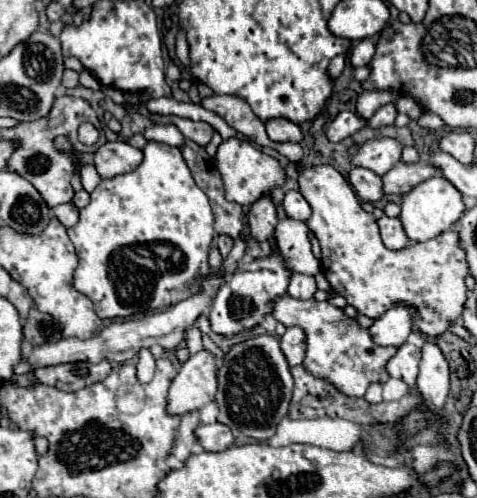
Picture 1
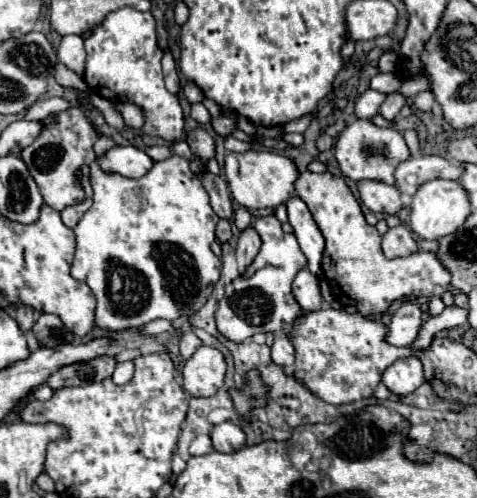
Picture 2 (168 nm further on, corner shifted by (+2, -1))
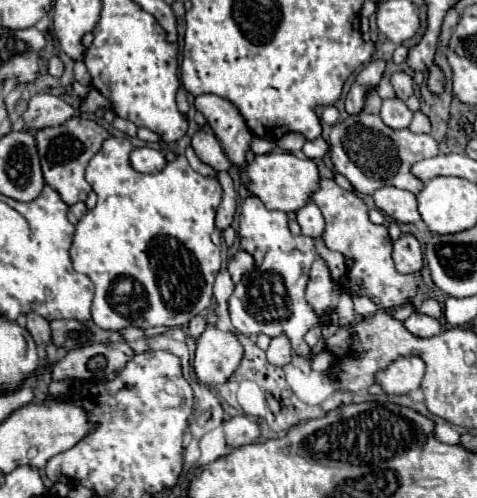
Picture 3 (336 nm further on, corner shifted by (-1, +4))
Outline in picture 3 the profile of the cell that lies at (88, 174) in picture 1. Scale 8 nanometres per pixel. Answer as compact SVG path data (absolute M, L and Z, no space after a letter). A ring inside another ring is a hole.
M79 116L69 118L63 126L43 128L35 134L45 182L59 192L59 196L63 198L63 202L67 206L73 206L75 202L85 202L87 200L87 194L91 192L91 186L85 180L85 168L87 168L89 160L101 150L101 144L109 136L111 134L103 126L99 126L93 120L79 118Z

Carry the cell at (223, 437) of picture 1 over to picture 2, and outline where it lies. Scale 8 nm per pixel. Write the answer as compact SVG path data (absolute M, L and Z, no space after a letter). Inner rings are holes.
M220 423L220 425L216 425L212 429L210 439L212 439L212 447L216 451L220 451L220 453L232 453L232 451L238 451L240 447L244 447L246 435L234 423Z

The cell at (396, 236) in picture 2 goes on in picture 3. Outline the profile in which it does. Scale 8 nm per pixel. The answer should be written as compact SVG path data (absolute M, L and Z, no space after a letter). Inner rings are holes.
M403 234L397 242L393 242L393 260L401 274L417 274L425 266L421 246L411 234Z

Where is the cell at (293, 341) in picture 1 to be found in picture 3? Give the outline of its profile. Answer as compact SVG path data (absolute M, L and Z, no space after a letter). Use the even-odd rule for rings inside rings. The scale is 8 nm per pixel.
M277 336L267 348L267 360L273 366L285 366L291 362L291 342L287 336Z

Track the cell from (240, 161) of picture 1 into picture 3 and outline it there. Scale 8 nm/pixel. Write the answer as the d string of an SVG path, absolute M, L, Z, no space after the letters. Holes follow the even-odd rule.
M269 152L263 156L255 156L255 160L247 164L247 170L241 172L241 182L247 186L247 190L261 198L265 208L281 212L297 212L299 208L303 208L311 200L313 192L319 190L319 180L319 170L313 160L301 160L287 152Z

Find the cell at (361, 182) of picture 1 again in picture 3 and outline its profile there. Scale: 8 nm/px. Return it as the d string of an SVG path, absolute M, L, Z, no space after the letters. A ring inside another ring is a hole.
M385 186L383 190L377 190L373 194L373 198L375 198L375 204L395 222L415 224L421 220L419 212L417 212L417 198L409 190Z

